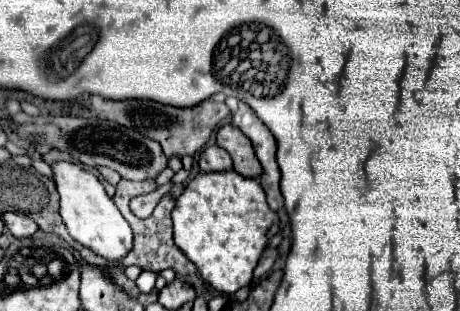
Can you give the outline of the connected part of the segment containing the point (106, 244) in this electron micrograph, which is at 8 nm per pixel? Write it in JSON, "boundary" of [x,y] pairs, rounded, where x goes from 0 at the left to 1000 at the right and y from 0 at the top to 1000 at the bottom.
{"boundary":[[[117,521],[109,527],[117,585],[130,617],[130,695],[161,772],[200,797],[230,836],[261,836],[287,804],[287,740],[270,707],[243,637],[230,624],[222,585],[165,521]]]}

